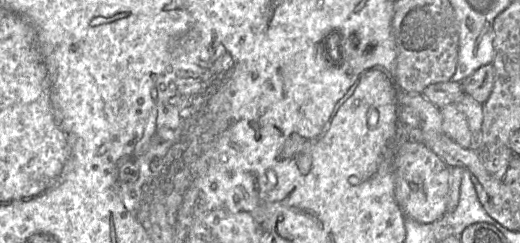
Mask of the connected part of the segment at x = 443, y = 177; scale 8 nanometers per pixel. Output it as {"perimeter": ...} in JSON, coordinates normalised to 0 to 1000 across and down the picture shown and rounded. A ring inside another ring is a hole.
{"perimeter":[[[783,576],[758,654],[760,823],[781,897],[823,922],[858,881],[865,691],[817,597]]]}

